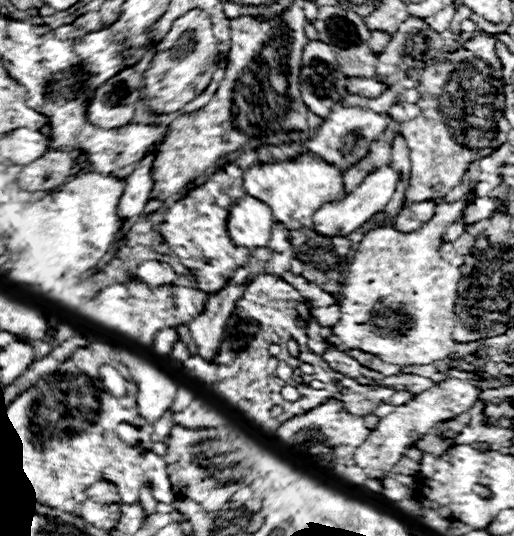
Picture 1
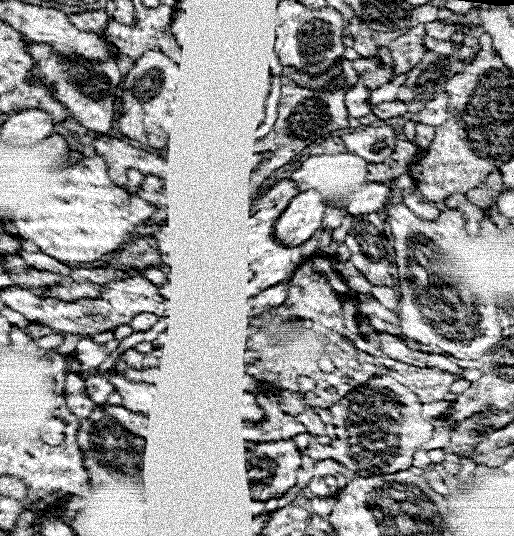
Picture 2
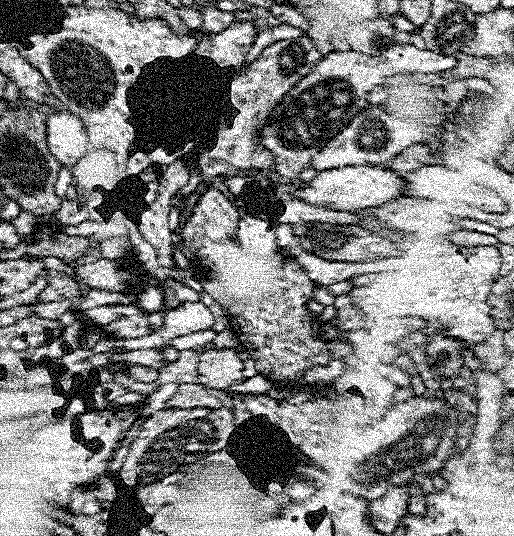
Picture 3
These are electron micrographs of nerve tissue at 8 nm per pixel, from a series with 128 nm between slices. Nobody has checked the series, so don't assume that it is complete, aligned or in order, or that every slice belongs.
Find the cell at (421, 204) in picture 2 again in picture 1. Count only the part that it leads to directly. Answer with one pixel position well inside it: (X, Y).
(412, 217)

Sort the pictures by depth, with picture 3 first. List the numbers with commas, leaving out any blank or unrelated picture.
3, 1, 2

